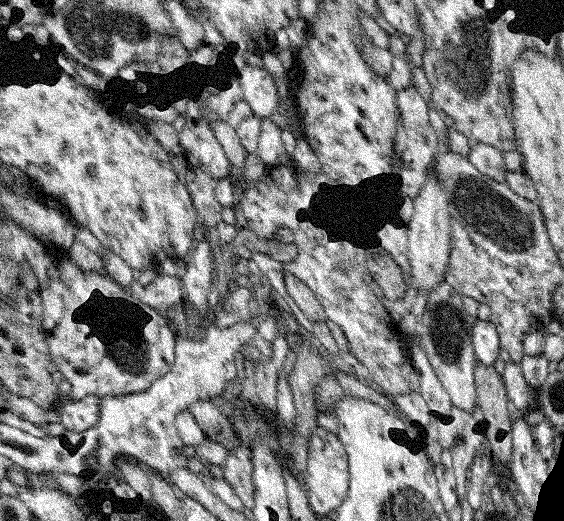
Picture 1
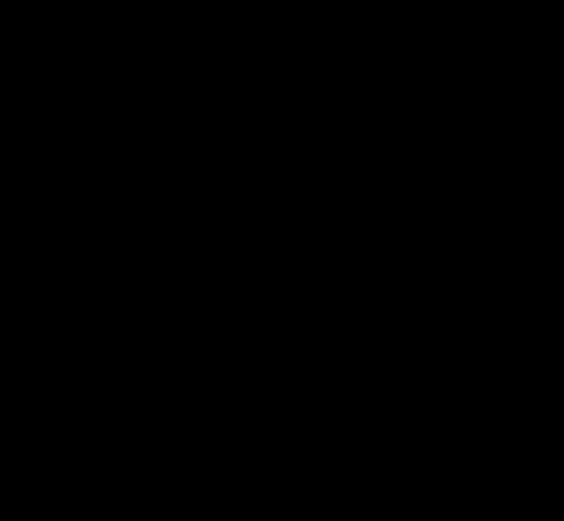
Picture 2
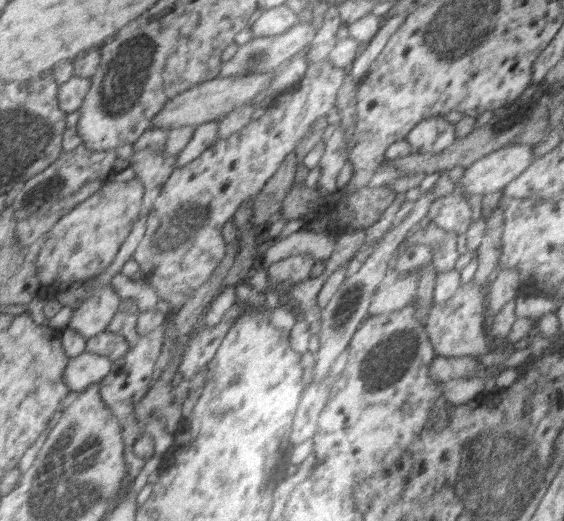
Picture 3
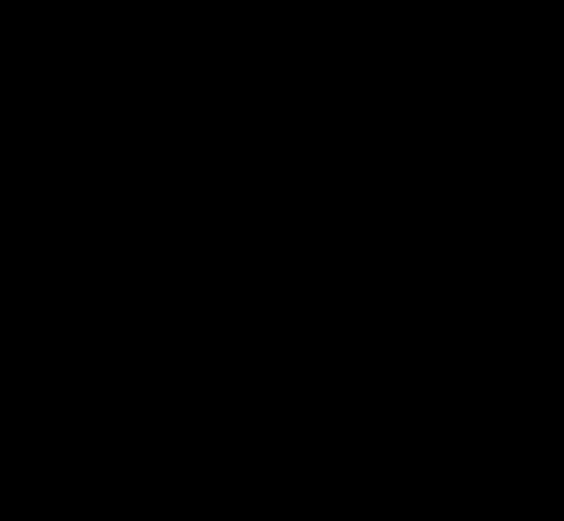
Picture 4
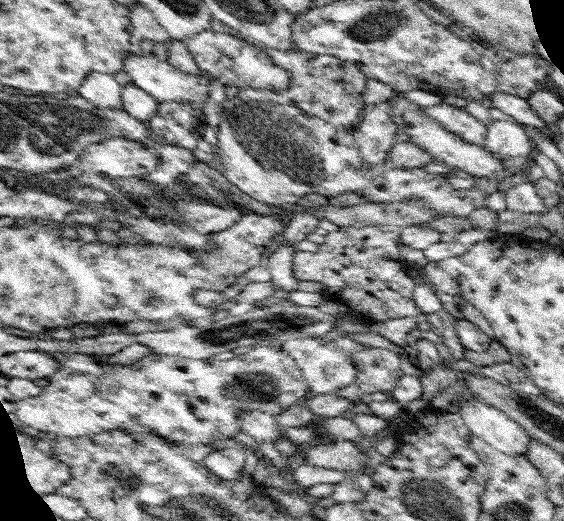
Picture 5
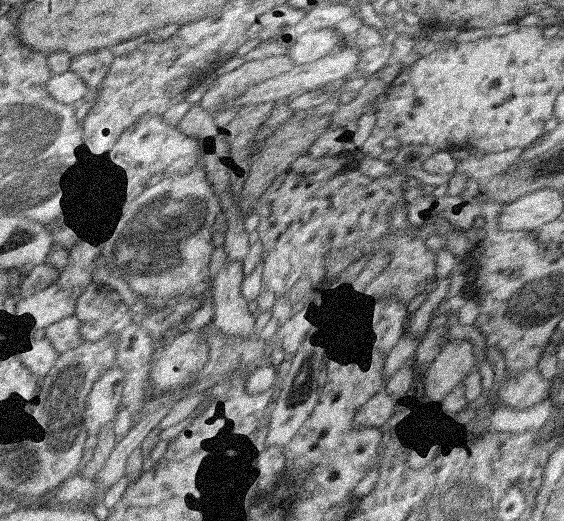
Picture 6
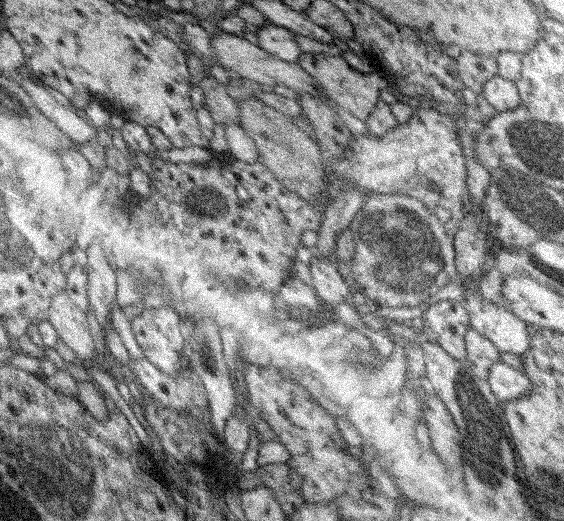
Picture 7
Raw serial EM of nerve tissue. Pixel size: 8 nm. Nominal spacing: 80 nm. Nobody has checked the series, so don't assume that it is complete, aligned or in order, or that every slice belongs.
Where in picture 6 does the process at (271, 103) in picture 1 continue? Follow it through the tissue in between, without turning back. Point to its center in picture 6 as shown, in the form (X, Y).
(58, 302)

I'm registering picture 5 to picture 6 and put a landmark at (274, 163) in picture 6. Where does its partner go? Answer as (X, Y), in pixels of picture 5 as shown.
(385, 213)

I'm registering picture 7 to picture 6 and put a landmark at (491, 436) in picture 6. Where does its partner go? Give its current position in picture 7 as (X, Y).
(25, 372)

